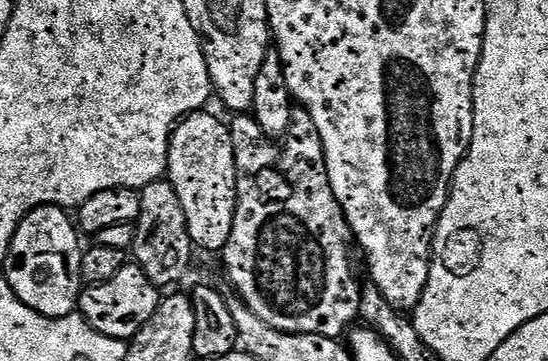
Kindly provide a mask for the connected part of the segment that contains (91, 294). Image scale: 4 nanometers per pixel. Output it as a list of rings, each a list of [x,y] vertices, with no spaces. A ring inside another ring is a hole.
[[[125,263],[116,274],[85,288],[80,295],[79,312],[96,333],[116,341],[131,342],[150,323],[162,300],[161,290],[135,263]]]

